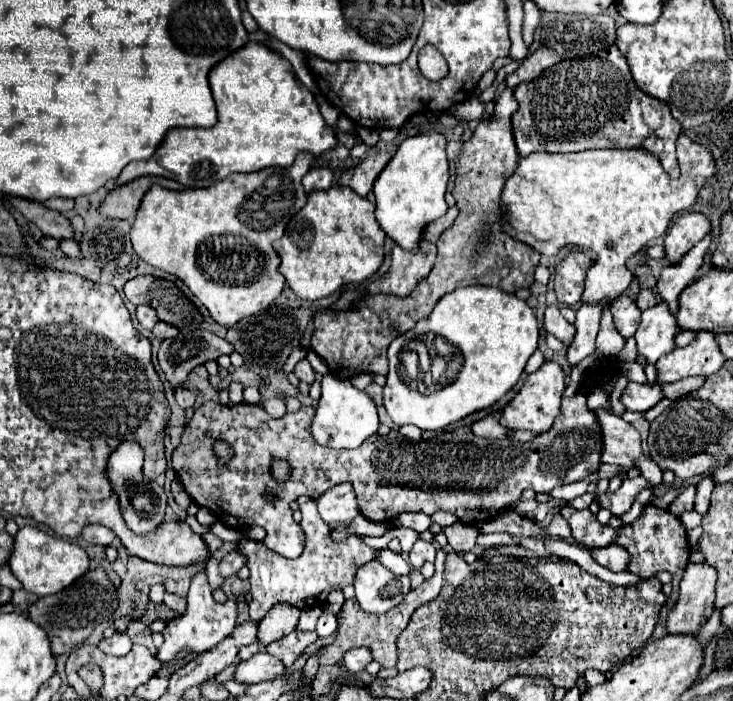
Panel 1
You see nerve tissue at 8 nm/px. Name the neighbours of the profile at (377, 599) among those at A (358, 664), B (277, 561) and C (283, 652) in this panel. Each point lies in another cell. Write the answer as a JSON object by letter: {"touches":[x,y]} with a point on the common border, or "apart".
{"A":"apart","B":{"touches":[360,567]},"C":"apart"}

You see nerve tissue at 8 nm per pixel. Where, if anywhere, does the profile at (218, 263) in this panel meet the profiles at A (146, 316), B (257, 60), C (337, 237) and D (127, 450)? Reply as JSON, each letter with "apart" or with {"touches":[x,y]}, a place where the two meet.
{"A":"apart","B":{"touches":[252,171]},"C":{"touches":[280,237]},"D":"apart"}

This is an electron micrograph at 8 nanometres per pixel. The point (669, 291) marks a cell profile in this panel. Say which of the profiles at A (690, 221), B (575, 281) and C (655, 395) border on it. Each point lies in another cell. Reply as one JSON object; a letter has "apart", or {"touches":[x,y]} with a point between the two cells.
{"A":{"touches":[688,251]},"B":"apart","C":"apart"}

